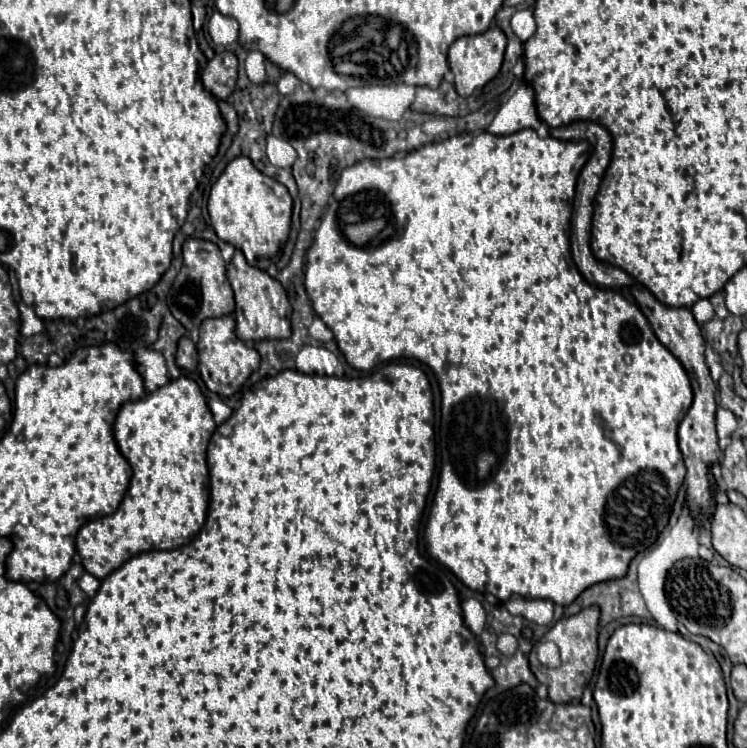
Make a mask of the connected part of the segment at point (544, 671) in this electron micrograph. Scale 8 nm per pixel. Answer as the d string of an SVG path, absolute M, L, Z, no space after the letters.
M592 605L582 609L578 615L556 621L556 625L544 635L546 641L554 641L558 645L560 667L544 667L536 659L536 651L530 653L530 669L536 675L536 679L548 687L548 695L554 703L568 703L572 699L582 697L582 691L594 673L594 665L598 659L598 619L600 619L600 609Z

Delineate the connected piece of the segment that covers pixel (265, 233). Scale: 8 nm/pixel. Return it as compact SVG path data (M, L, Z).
M240 155L226 165L218 181L212 185L208 213L216 235L236 249L242 249L246 259L256 265L262 257L274 257L288 239L292 197L282 183L260 173L250 157Z

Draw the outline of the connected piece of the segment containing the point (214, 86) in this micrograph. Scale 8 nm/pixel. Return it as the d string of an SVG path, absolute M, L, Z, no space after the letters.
M222 51L216 53L214 59L210 59L206 69L202 71L202 85L216 99L226 101L236 87L236 77L238 77L236 55L230 51Z

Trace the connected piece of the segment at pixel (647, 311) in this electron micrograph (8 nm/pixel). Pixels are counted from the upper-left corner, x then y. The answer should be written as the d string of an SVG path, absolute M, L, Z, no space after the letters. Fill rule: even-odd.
M632 285L630 287L630 295L636 301L636 305L640 307L640 311L646 315L646 319L650 321L656 337L660 339L660 343L682 363L684 371L690 377L692 383L692 391L694 391L694 401L692 407L688 409L684 421L680 423L678 429L678 445L680 451L684 455L684 463L686 463L686 501L692 509L696 509L700 513L700 517L706 519L706 511L712 509L714 505L714 493L712 493L712 475L710 475L710 465L714 461L720 461L722 451L718 447L718 437L716 437L716 385L712 383L710 371L704 363L704 335L700 325L694 321L692 313L688 309L674 309L668 307L660 301L656 301L656 297L642 285Z

